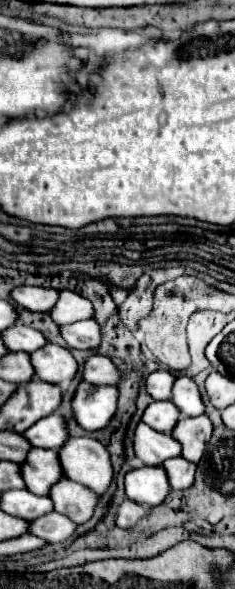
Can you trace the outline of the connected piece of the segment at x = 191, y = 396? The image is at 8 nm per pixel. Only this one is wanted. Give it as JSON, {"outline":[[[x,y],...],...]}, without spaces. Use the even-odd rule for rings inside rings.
{"outline":[[[179,375],[173,383],[173,395],[171,401],[175,403],[175,407],[179,409],[179,413],[183,417],[193,417],[193,415],[203,415],[205,407],[201,401],[201,395],[197,391],[197,385],[193,383],[193,379]]]}

